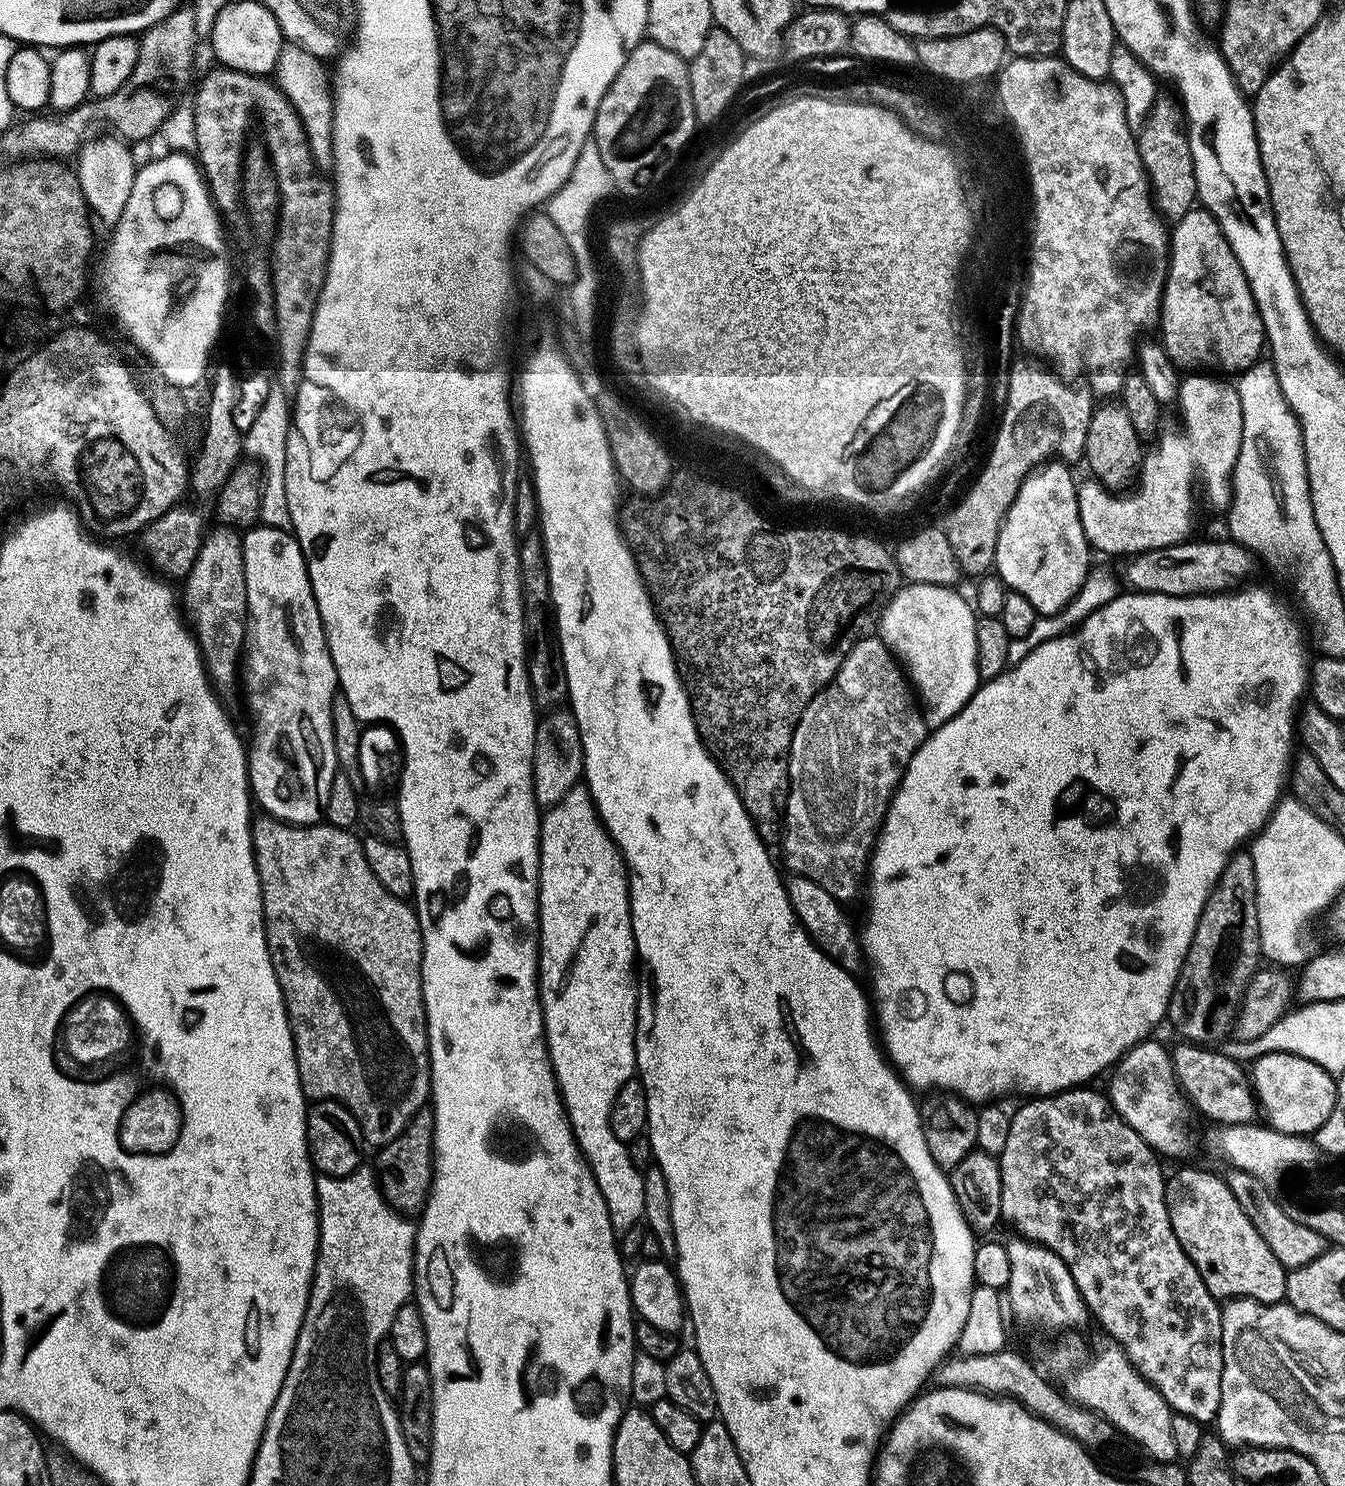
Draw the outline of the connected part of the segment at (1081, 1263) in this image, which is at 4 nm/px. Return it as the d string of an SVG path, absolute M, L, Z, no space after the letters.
M1072 1086L1067 1090L1069 1092L1060 1092L1057 1096L1044 1096L1041 1100L1032 1100L1029 1104L1024 1104L1015 1113L1011 1113L1011 1120L1009 1122L1009 1133L1007 1135L1005 1148L999 1154L998 1159L1000 1162L1000 1173L1002 1174L1002 1206L1000 1207L1001 1217L1005 1221L1009 1220L1010 1223L1016 1226L1015 1231L1019 1235L1023 1236L1025 1240L1031 1240L1033 1244L1041 1244L1043 1248L1048 1248L1054 1254L1058 1254L1058 1258L1062 1258L1062 1262L1068 1264L1068 1268L1077 1278L1082 1278L1082 1295L1087 1301L1089 1309L1094 1310L1094 1320L1101 1324L1110 1335L1113 1336L1115 1343L1119 1347L1123 1348L1124 1355L1127 1356L1128 1360L1131 1361L1132 1365L1135 1366L1136 1371L1148 1381L1149 1384L1153 1384L1158 1390L1158 1394L1162 1394L1162 1398L1165 1402L1170 1405L1173 1413L1189 1416L1194 1418L1202 1426L1208 1426L1215 1421L1216 1415L1219 1410L1219 1402L1222 1399L1222 1370L1223 1370L1223 1358L1222 1358L1222 1318L1220 1317L1221 1305L1218 1303L1215 1296L1210 1294L1210 1290L1206 1286L1206 1282L1202 1282L1202 1274L1198 1274L1198 1270L1194 1266L1194 1262L1190 1259L1188 1255L1182 1250L1182 1246L1178 1242L1178 1238L1174 1234L1172 1229L1172 1223L1168 1217L1168 1203L1164 1197L1164 1189L1166 1187L1166 1172L1160 1169L1160 1164L1156 1159L1158 1159L1157 1153L1153 1151L1150 1145L1147 1144L1143 1138L1140 1137L1138 1133L1135 1132L1128 1125L1122 1117L1116 1113L1115 1109L1112 1108L1112 1103L1108 1099L1107 1095L1103 1091L1095 1092L1094 1089L1088 1088L1092 1086Z

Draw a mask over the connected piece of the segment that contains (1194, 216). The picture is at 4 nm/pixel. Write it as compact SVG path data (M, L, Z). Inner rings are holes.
M1193 207L1191 212L1175 221L1171 229L1168 280L1164 283L1164 300L1160 304L1159 332L1166 354L1180 370L1195 369L1192 367L1197 360L1208 368L1221 368L1224 372L1241 374L1261 359L1260 351L1265 351L1264 323L1256 308L1246 274L1226 242L1218 222L1203 207Z

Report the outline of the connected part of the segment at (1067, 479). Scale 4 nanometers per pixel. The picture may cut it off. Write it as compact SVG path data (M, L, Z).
M1054 460L1024 480L1007 512L996 543L995 575L1004 581L1005 588L1026 598L1041 617L1056 615L1067 607L1079 594L1090 571L1090 545L1082 530L1080 507L1076 501L1078 480L1075 480L1069 468L1065 461Z

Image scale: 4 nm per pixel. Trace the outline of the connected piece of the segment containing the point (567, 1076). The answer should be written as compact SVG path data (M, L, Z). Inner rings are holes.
M577 786L569 790L564 798L556 805L549 807L543 813L540 822L540 918L538 921L538 951L540 953L540 967L538 969L538 983L540 986L540 1005L544 1011L544 1039L548 1045L548 1059L552 1065L552 1073L556 1075L556 1087L560 1090L560 1098L564 1101L564 1110L568 1113L568 1120L572 1123L572 1134L581 1152L590 1158L592 1175L596 1178L596 1185L604 1195L608 1207L608 1215L612 1217L612 1227L632 1228L641 1223L644 1214L644 1178L641 1169L632 1165L628 1157L626 1144L614 1136L611 1129L611 1108L620 1088L628 1080L637 1075L636 1067L636 1006L638 1003L638 972L632 969L632 960L637 959L636 939L632 937L632 915L628 912L628 877L626 865L616 847L612 843L604 825L600 822L600 815L596 813L596 804L587 787Z

